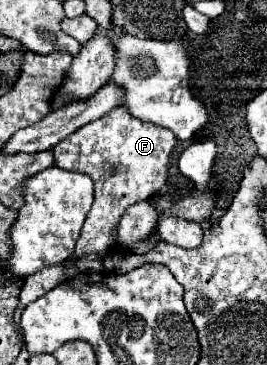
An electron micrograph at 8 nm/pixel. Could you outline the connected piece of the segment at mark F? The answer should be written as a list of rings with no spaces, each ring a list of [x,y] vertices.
[[[119,109],[119,113],[107,113],[105,117],[83,125],[53,149],[57,167],[87,173],[95,183],[95,203],[85,219],[75,247],[75,257],[89,253],[105,257],[109,253],[111,245],[115,243],[117,223],[127,207],[151,199],[165,187],[167,165],[175,143],[177,137],[173,131],[139,121],[129,115],[129,111]]]

